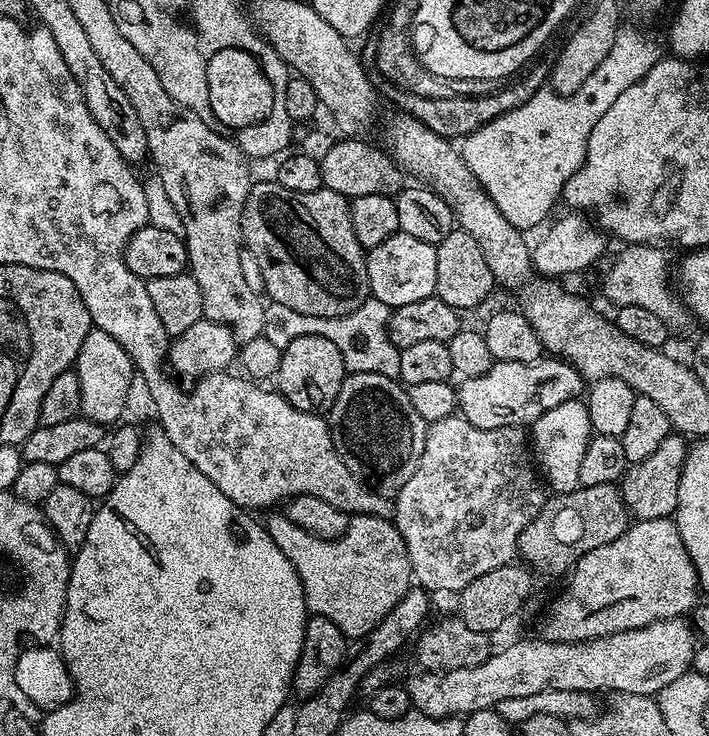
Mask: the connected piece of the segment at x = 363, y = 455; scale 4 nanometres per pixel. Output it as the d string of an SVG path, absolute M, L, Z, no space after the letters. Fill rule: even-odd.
M353 372L345 375L342 390L338 390L338 398L334 398L332 407L326 413L328 431L332 433L332 441L348 467L349 473L357 478L380 476L374 481L376 491L389 498L410 482L414 470L418 470L418 462L422 458L422 450L426 442L428 425L410 406L407 387L399 379L391 380L386 374L370 374L369 372Z

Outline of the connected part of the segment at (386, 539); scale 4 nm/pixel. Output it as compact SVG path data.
M284 514L270 517L266 527L278 550L290 558L302 582L307 611L334 622L346 638L354 640L367 636L413 587L406 542L402 542L402 534L398 534L391 519L351 517L348 529L333 540L324 540L294 526Z

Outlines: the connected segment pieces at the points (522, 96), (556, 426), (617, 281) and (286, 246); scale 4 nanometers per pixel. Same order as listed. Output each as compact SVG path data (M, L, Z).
M544 59L540 65L534 66L532 76L528 76L528 80L524 80L524 85L518 86L513 92L504 92L501 96L488 96L488 100L443 100L443 98L440 100L420 100L416 96L406 95L406 90L394 86L389 80L379 81L378 92L383 99L385 96L390 103L397 104L400 107L397 109L403 115L412 116L418 122L422 122L422 126L434 130L434 134L444 137L445 140L456 142L474 130L486 126L486 122L506 114L510 110L522 106L530 98L534 98L534 94L545 87L549 76L550 64L547 59Z
M580 398L562 402L562 406L554 406L554 410L546 410L542 418L532 423L530 451L539 475L546 481L549 489L552 487L553 493L573 492L575 488L580 487L578 465L582 463L582 454L586 454L586 446L593 435L588 405Z
M634 244L623 249L625 252L612 264L612 269L608 272L608 277L604 280L604 296L612 303L612 306L621 308L622 306L643 306L645 310L650 310L653 314L658 314L662 322L666 322L669 329L676 330L690 320L690 313L681 297L677 295L668 285L668 260L664 257L665 249L651 244Z
M268 180L261 184L260 181L253 183L242 210L244 247L247 252L254 254L258 270L262 270L267 299L273 304L290 306L290 310L314 318L338 318L358 310L362 302L370 299L368 262L366 249L360 245L358 238L354 238L349 197L325 187L310 190L310 194L298 194L298 190L286 190Z

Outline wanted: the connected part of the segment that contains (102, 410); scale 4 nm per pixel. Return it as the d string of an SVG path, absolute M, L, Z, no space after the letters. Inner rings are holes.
M92 327L86 334L86 342L82 342L82 350L78 350L78 358L74 365L78 374L78 386L82 386L81 413L85 420L93 420L105 426L112 426L121 419L124 407L128 404L128 391L134 380L134 365L130 354L106 330Z

